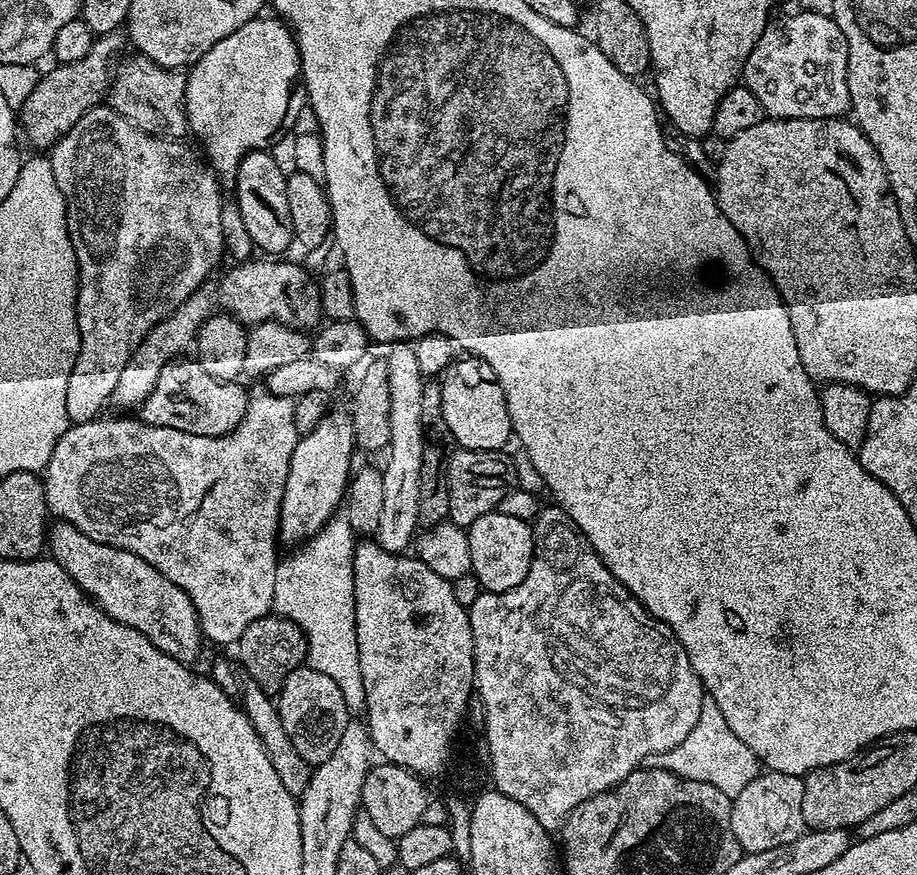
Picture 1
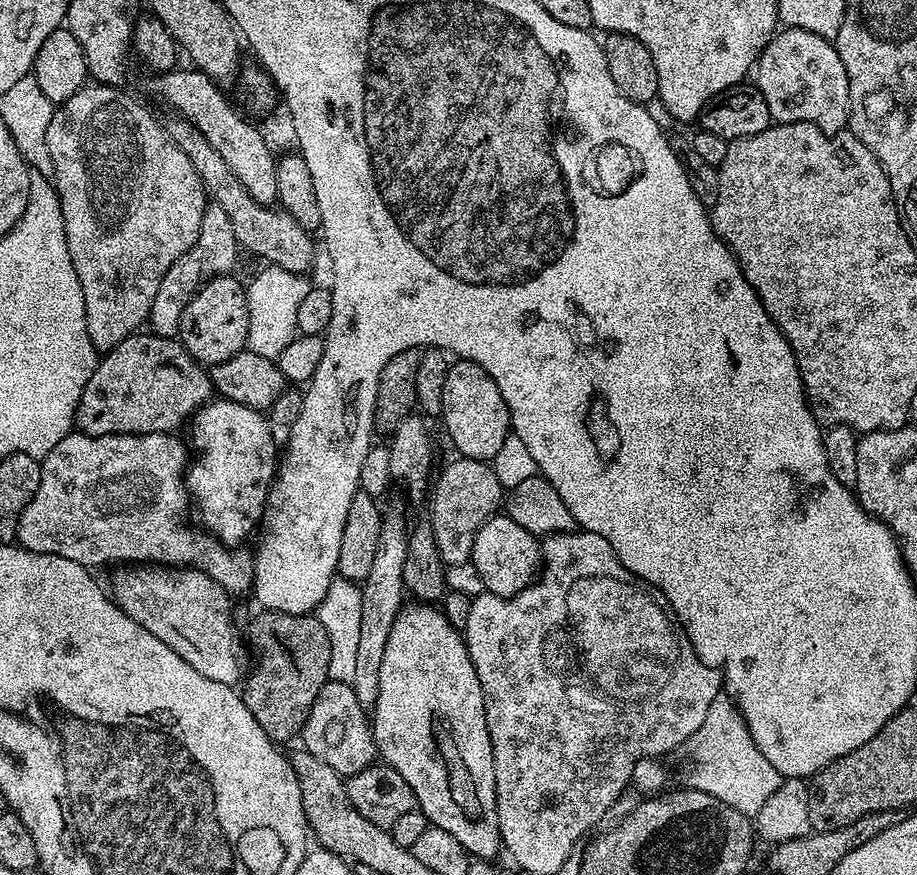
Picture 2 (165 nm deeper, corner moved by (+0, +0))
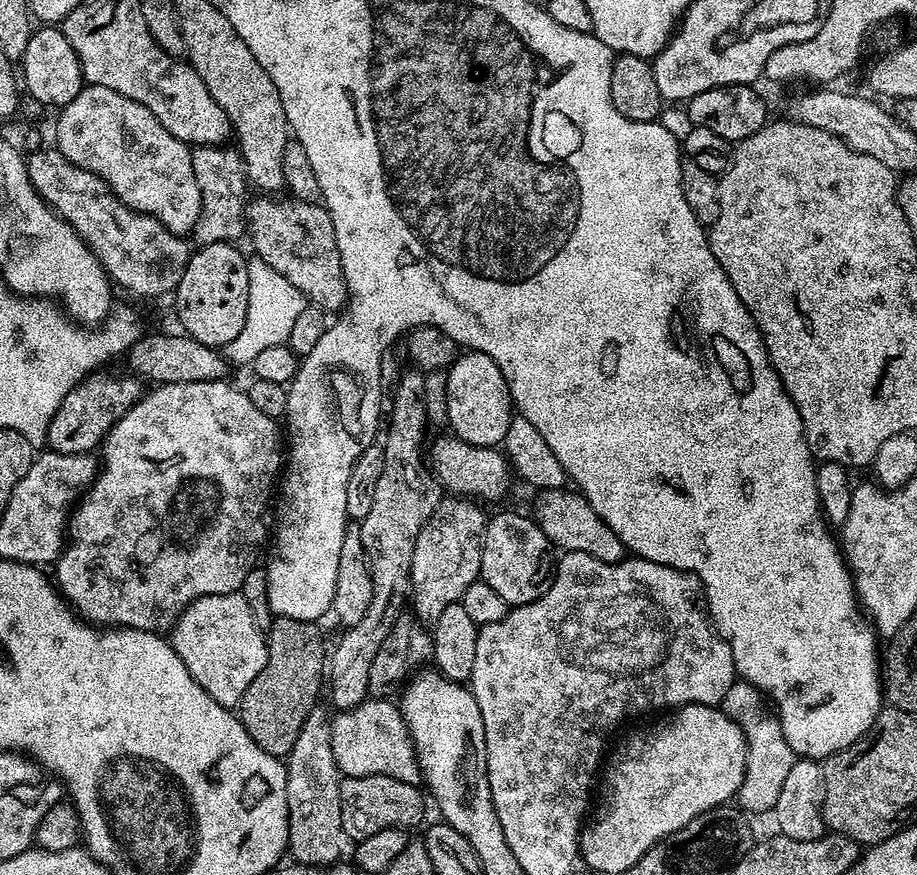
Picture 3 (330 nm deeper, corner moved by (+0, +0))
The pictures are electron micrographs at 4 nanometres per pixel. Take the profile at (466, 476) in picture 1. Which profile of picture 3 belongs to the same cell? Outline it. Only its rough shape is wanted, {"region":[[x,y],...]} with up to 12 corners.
{"region":[[441,499],[414,542],[410,608],[434,622],[480,579],[486,523]]}

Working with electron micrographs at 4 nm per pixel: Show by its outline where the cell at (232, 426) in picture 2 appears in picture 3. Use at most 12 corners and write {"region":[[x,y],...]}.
{"region":[[153,387],[68,518],[60,595],[164,634],[241,591],[277,421]]}

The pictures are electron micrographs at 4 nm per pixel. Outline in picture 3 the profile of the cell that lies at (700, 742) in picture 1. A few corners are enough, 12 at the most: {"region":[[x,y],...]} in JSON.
{"region":[[739,678],[718,707],[744,731],[748,814],[771,813],[798,759],[765,693]]}

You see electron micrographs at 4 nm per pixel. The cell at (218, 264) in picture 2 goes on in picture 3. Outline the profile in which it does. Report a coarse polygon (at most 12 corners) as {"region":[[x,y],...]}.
{"region":[[235,147],[192,148],[202,206],[196,244],[246,232],[250,199]]}

